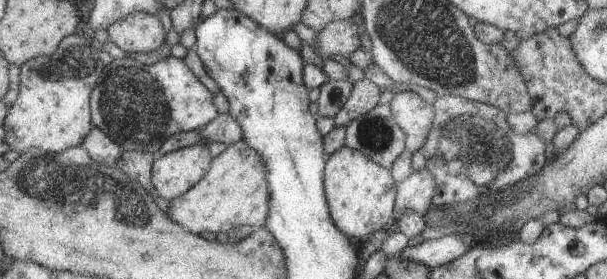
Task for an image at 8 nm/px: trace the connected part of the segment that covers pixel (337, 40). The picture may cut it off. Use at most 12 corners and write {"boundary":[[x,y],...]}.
{"boundary":[[353,19],[333,21],[318,34],[324,59],[360,48]]}

